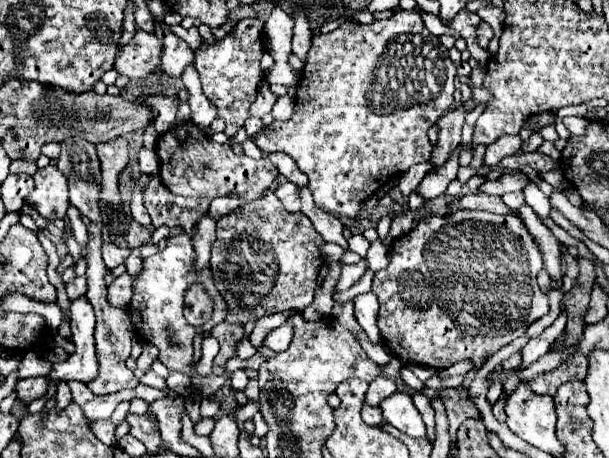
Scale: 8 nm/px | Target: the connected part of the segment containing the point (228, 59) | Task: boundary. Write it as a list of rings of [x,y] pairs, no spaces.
[[[245,18],[237,24],[229,36],[219,40],[213,46],[203,44],[197,50],[197,72],[203,78],[203,92],[205,96],[217,106],[219,118],[225,120],[227,136],[235,136],[237,130],[243,126],[245,118],[249,116],[249,106],[255,102],[257,86],[263,78],[259,68],[259,60],[263,56],[263,24],[257,18]]]

